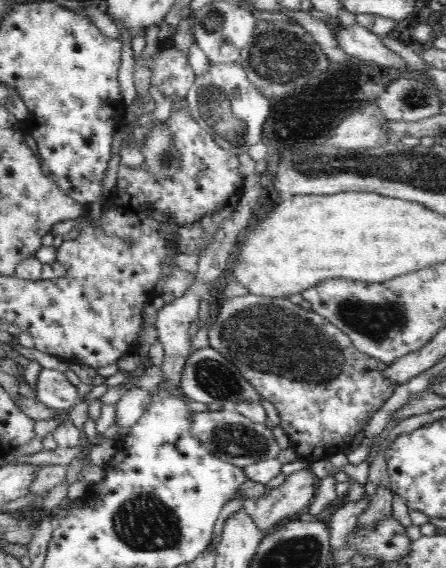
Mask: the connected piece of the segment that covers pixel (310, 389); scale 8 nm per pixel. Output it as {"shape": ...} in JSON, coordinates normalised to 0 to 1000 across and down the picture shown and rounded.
{"shape":[[[565,516],[552,518],[552,521],[525,523],[509,523],[507,519],[507,525],[498,528],[489,560],[484,560],[484,567],[475,570],[475,577],[469,581],[469,600],[471,613],[480,613],[480,616],[493,620],[518,641],[525,641],[531,651],[543,658],[543,664],[574,683],[574,690],[583,694],[585,702],[601,704],[617,715],[628,731],[626,748],[646,766],[650,778],[655,778],[655,787],[664,798],[668,798],[673,810],[688,810],[691,813],[704,815],[711,810],[722,810],[724,806],[740,808],[751,799],[771,798],[789,783],[789,773],[798,764],[816,757],[816,750],[832,736],[832,731],[874,701],[890,683],[881,673],[859,662],[859,657],[868,651],[863,639],[854,639],[852,634],[841,634],[805,620],[774,585],[767,585],[767,581],[744,572],[731,560],[722,558],[717,551],[682,546],[682,542],[673,542],[673,537],[659,535],[637,523],[614,526],[610,523],[578,521]]]}

